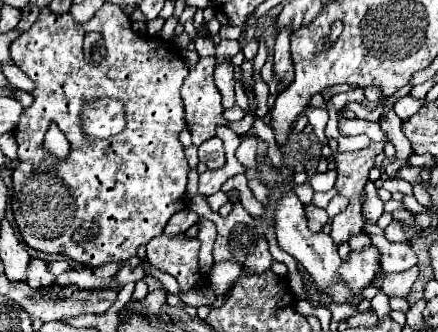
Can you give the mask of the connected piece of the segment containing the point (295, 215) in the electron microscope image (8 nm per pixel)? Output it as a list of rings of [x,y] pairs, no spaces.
[[[285,192],[283,198],[279,200],[277,212],[275,212],[275,230],[277,230],[277,242],[279,246],[289,252],[301,266],[305,266],[305,270],[313,276],[313,280],[317,282],[319,290],[325,292],[335,304],[347,304],[351,300],[355,300],[353,290],[347,286],[347,282],[339,276],[339,268],[343,264],[343,260],[337,254],[337,248],[331,240],[329,234],[321,234],[321,232],[313,232],[309,228],[307,216],[305,216],[305,206],[301,204],[301,200],[295,196],[295,192]]]

